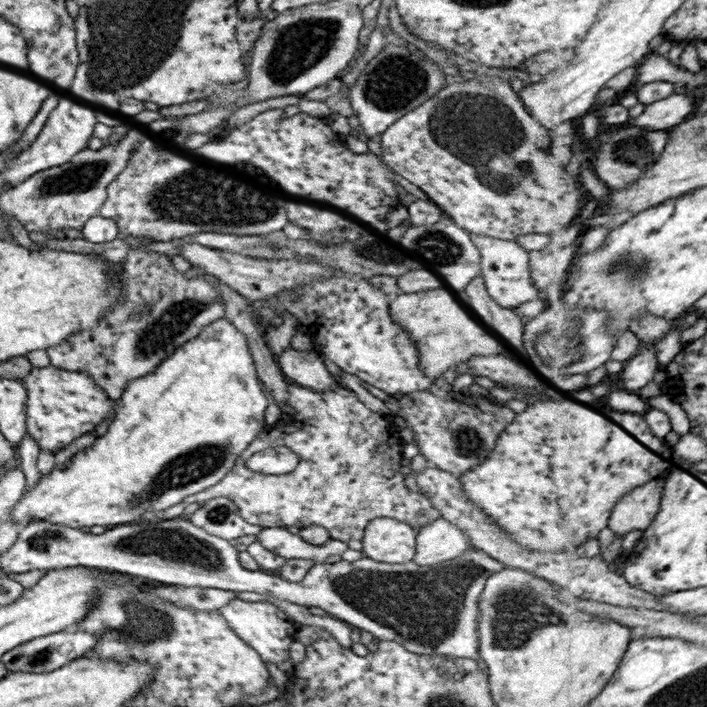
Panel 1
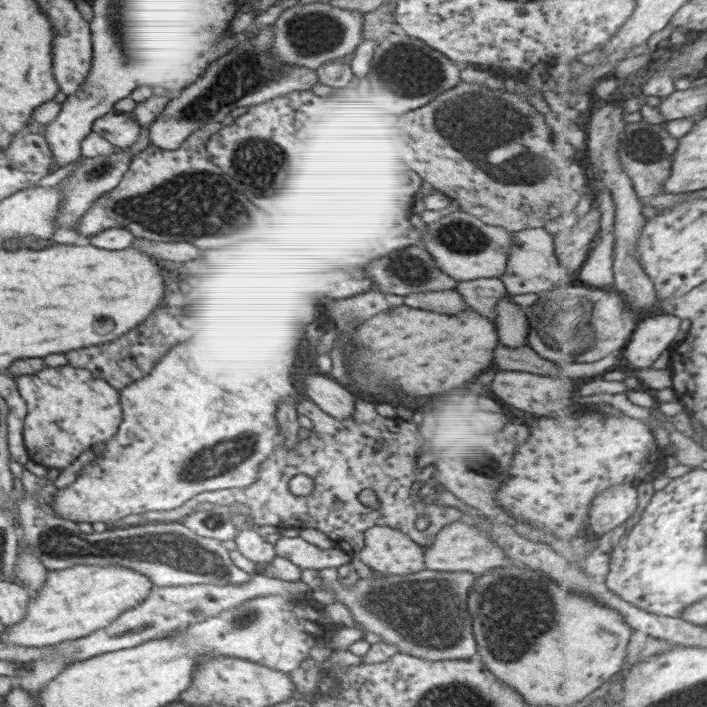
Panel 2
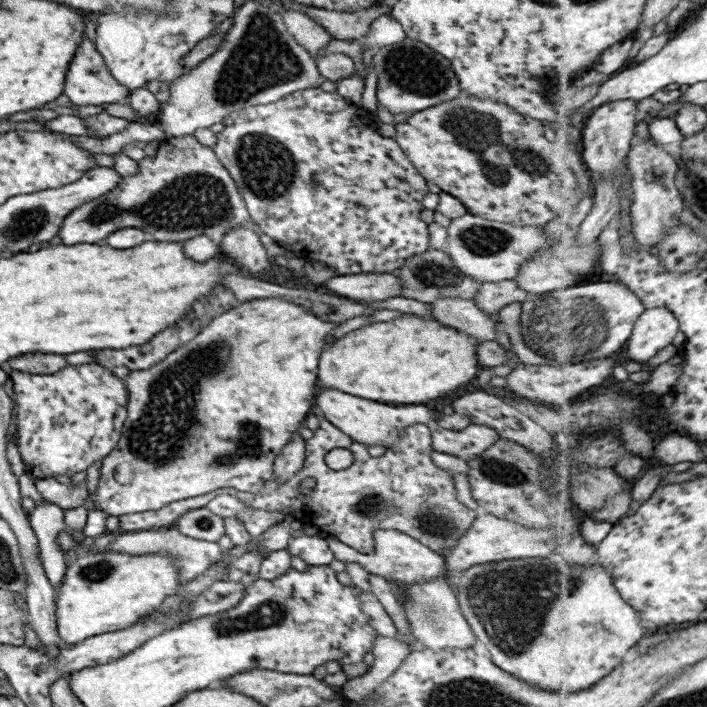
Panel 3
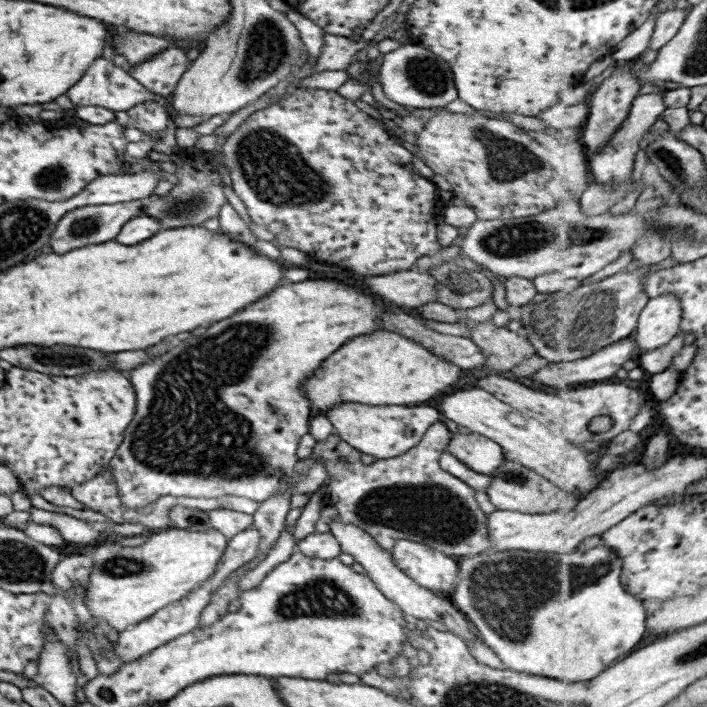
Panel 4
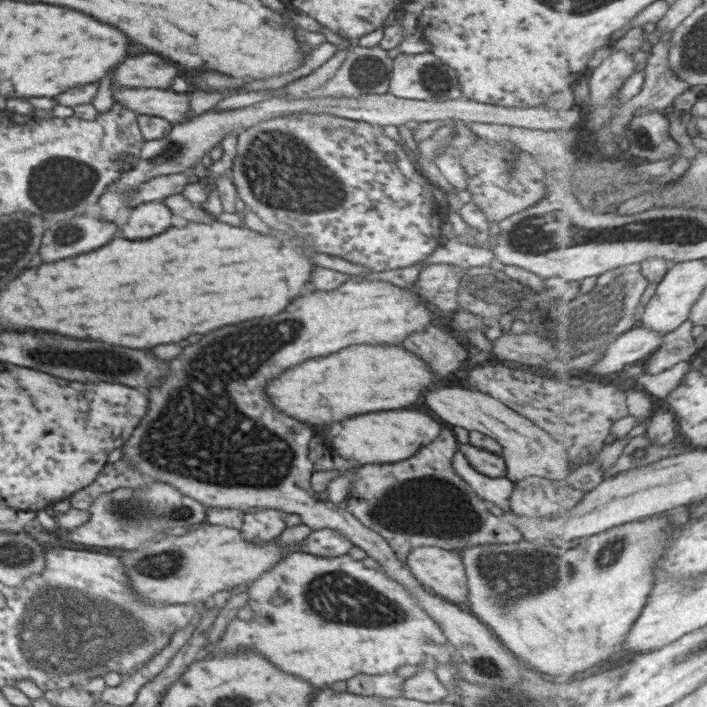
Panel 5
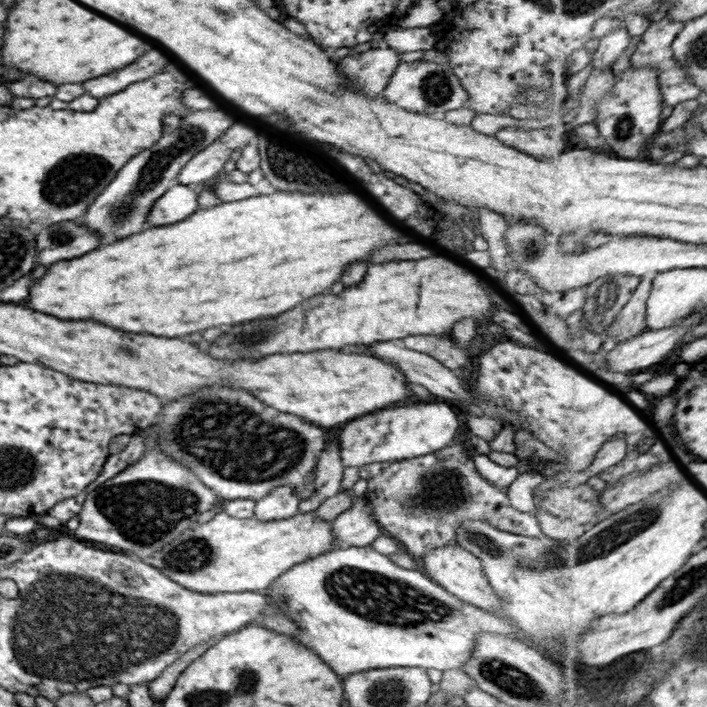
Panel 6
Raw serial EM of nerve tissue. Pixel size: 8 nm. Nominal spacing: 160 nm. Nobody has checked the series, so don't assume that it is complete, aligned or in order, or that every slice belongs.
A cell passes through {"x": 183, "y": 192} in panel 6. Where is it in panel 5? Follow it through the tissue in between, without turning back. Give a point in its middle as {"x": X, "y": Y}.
{"x": 146, "y": 221}

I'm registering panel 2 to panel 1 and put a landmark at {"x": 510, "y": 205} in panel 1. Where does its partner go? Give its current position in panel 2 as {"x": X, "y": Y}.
{"x": 517, "y": 194}

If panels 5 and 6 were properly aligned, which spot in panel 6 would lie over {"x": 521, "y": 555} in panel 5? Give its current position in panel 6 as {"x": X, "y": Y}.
{"x": 528, "y": 547}

